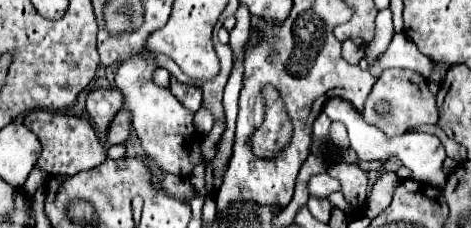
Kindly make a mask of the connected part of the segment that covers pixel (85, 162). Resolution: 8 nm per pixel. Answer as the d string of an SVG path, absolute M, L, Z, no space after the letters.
M33 111L25 117L25 125L39 137L43 145L41 157L37 159L35 167L49 175L75 175L105 161L105 149L101 147L91 123L85 117L51 111Z

